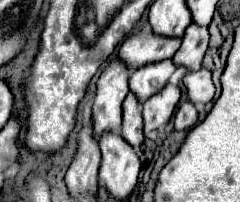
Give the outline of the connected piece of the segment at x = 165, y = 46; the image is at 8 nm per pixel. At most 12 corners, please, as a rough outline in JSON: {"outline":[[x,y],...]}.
{"outline":[[137,31],[123,39],[119,59],[137,69],[171,59],[179,37]]}

